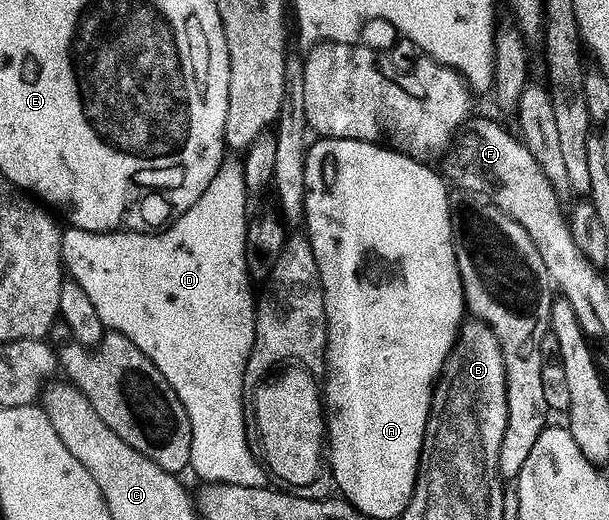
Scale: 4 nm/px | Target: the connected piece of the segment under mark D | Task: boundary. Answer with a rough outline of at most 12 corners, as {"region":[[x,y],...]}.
{"region":[[243,161],[161,230],[62,233],[103,329],[188,410],[207,484],[246,437]]}

